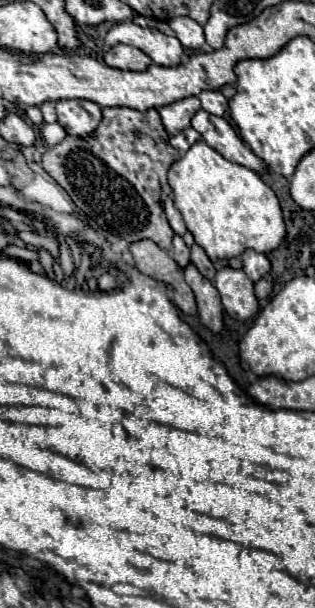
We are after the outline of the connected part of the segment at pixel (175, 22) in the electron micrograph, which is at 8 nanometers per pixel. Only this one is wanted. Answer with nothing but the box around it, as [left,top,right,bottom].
[169,17,205,49]

